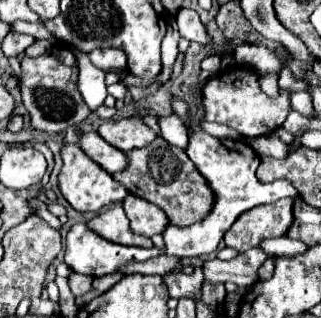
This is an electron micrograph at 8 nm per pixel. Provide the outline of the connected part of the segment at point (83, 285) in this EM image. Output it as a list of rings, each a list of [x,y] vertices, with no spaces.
[[[70,274],[68,276],[68,286],[72,290],[74,296],[82,296],[90,290],[90,284],[92,284],[92,278],[84,278],[84,274]]]

